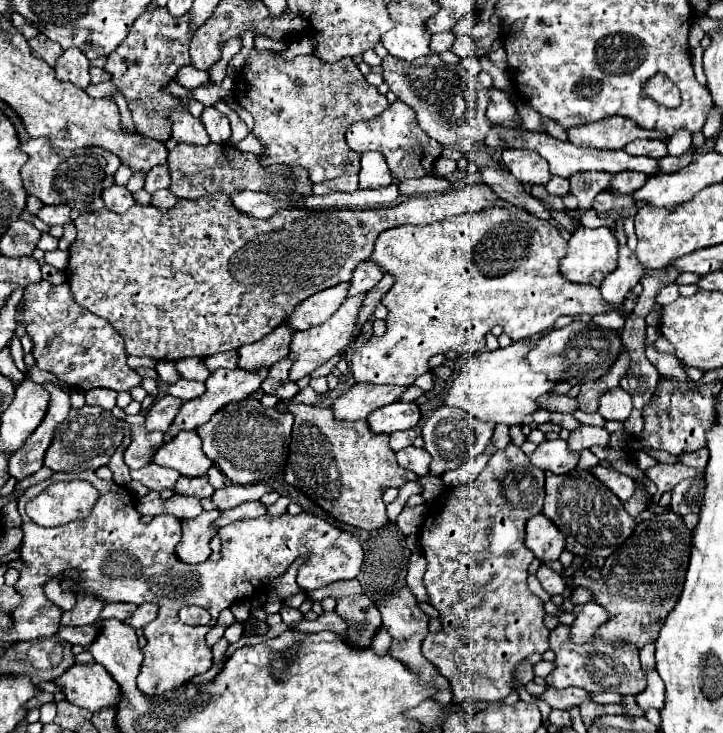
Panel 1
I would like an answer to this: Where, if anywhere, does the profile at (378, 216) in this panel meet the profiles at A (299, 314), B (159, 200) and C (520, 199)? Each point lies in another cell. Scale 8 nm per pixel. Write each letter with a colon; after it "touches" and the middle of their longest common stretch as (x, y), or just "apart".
A: touches (312, 295)
B: touches (164, 210)
C: touches (490, 188)

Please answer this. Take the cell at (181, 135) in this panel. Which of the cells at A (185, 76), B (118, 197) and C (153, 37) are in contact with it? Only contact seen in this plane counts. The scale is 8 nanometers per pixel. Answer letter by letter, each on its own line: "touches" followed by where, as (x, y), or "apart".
A: apart
B: apart
C: touches (168, 118)

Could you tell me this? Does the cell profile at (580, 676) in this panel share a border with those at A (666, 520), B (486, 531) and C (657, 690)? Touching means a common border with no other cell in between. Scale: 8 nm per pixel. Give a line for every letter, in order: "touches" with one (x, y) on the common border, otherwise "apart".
A: touches (618, 643)
B: touches (548, 639)
C: touches (646, 684)

